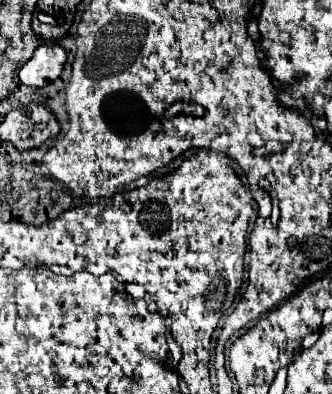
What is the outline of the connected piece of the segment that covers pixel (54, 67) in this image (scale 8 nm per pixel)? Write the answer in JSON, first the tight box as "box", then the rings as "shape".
{"box":[20,43,66,87],"shape":[[[42,43],[32,59],[20,69],[20,81],[24,85],[32,87],[44,87],[46,83],[54,81],[66,63],[66,53],[60,45],[56,43]]]}

